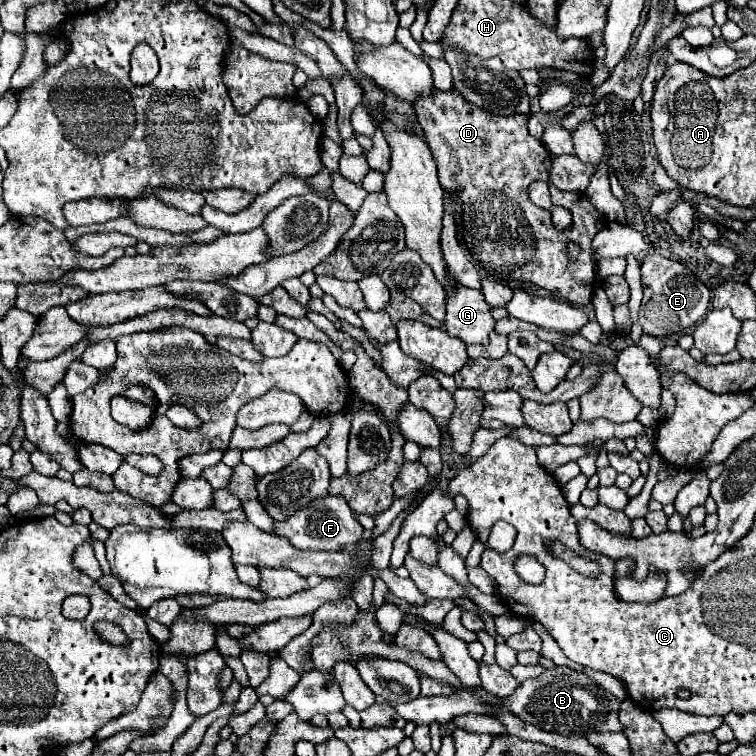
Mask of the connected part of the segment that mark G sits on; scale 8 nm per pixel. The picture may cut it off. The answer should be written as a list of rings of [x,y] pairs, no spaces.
[[[470,288],[454,290],[446,300],[446,332],[454,338],[460,338],[464,344],[486,344],[490,332],[494,330],[496,320],[490,314],[490,306],[484,300],[484,294]]]

